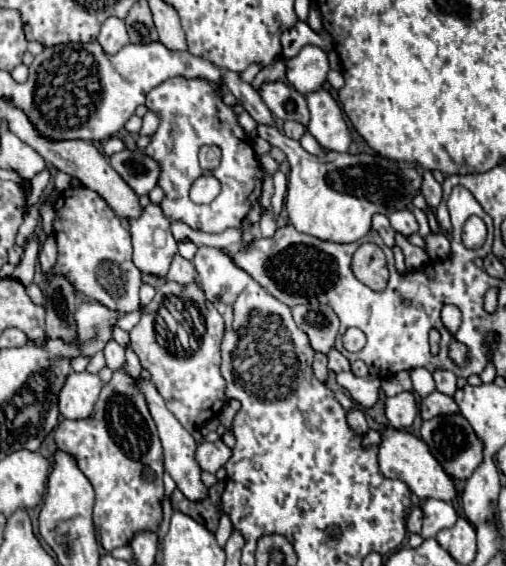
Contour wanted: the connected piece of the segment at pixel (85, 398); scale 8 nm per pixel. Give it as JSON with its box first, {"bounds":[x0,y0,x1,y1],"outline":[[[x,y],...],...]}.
{"bounds":[58,371,104,419],"outline":[[[88,371],[70,373],[58,397],[58,407],[60,407],[62,417],[86,419],[92,413],[92,407],[98,399],[102,385],[104,383],[100,381],[100,377]]]}

